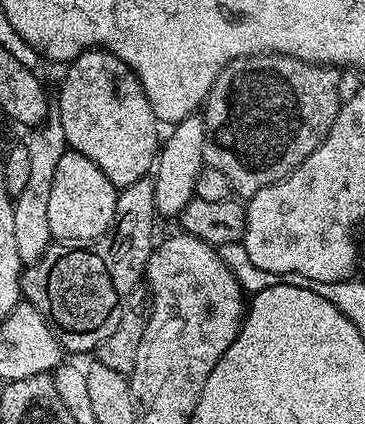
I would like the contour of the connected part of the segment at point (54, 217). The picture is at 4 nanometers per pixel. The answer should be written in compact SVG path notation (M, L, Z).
M66 151L58 160L53 176L53 187L49 198L49 231L59 243L90 243L115 221L115 198L117 190L109 179L105 179L101 167L93 159L74 151Z

